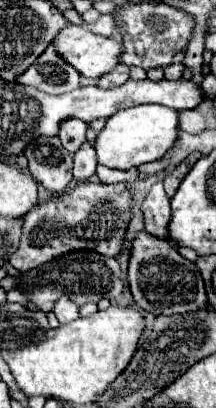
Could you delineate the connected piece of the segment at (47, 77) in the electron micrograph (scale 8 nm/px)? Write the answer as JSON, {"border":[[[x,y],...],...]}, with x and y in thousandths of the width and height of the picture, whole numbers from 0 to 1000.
{"border":[[[231,108],[185,142],[111,176],[93,191],[74,191],[83,206],[148,211],[213,230],[306,230],[370,211],[370,181],[296,152]]]}

